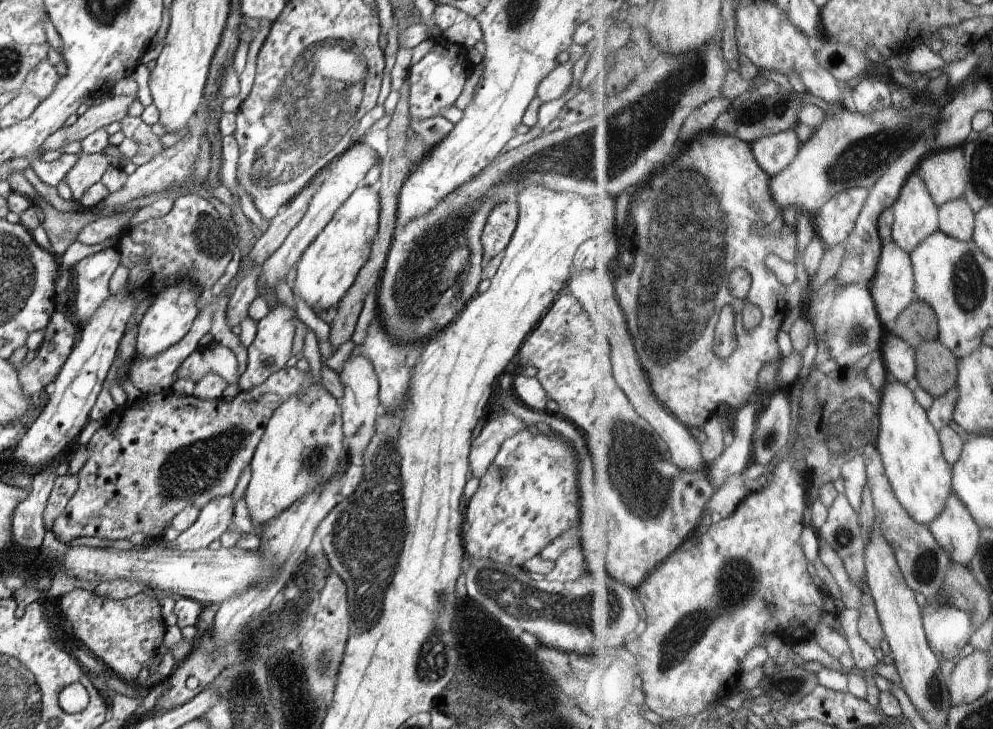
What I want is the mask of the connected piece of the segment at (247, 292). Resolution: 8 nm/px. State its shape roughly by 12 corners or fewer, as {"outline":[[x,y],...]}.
{"outline":[[260,268],[246,269],[229,296],[227,324],[236,326],[248,316],[259,296]]}

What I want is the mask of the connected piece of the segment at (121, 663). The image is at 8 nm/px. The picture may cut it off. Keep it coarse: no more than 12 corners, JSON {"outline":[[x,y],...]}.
{"outline":[[143,593],[61,597],[76,638],[135,685],[165,634],[167,607]]}

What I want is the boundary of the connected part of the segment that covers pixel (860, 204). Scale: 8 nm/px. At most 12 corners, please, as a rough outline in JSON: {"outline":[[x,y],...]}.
{"outline":[[854,187],[815,213],[830,247],[850,240],[872,192]]}

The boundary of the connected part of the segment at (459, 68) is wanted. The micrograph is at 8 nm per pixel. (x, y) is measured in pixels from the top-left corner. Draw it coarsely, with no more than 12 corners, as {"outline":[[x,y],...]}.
{"outline":[[437,41],[408,69],[410,120],[454,106],[470,76],[463,48]]}

